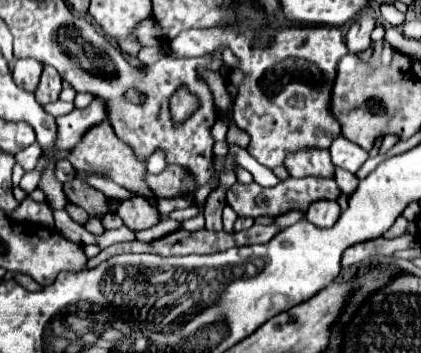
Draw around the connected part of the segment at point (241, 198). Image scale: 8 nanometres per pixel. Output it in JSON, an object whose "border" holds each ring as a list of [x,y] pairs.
{"border":[[[303,177],[303,179],[285,179],[277,187],[261,187],[255,181],[249,185],[235,183],[225,193],[225,203],[239,215],[239,217],[259,217],[259,215],[283,215],[293,209],[305,211],[311,201],[319,199],[337,199],[339,187],[333,179],[319,179],[319,177]]]}

